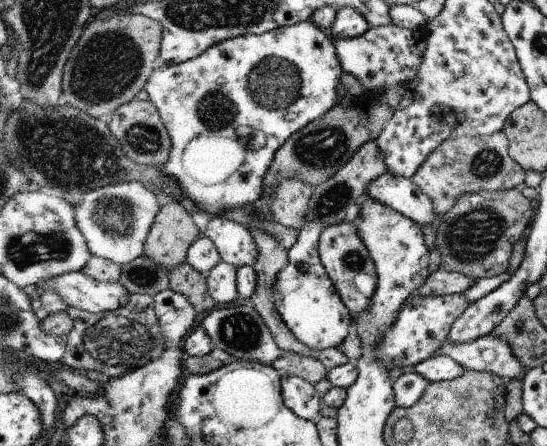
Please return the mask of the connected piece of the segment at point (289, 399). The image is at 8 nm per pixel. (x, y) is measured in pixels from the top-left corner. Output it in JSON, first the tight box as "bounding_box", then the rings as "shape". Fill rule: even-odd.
{"bounding_box":[282,376,322,421],"shape":[[[285,376],[282,379],[283,402],[301,418],[320,421],[322,398],[308,380],[300,376]]]}

